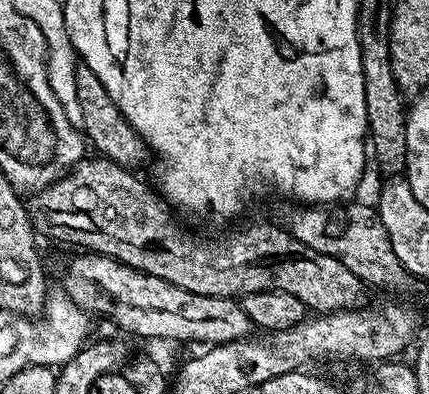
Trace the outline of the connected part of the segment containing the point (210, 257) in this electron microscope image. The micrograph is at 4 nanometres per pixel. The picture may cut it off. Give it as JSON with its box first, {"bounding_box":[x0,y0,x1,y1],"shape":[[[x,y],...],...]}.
{"bounding_box":[30,155,366,315],"shape":[[[99,155],[93,156],[91,159],[85,159],[79,165],[72,166],[71,170],[64,174],[60,180],[52,185],[48,185],[45,189],[41,189],[35,194],[30,201],[31,218],[35,224],[35,228],[41,234],[49,233],[56,241],[69,241],[72,245],[81,245],[79,248],[84,251],[93,253],[101,253],[104,257],[112,257],[116,261],[128,265],[132,269],[137,269],[143,273],[154,275],[158,279],[166,279],[174,287],[182,287],[186,291],[190,291],[194,295],[210,295],[211,297],[230,297],[233,299],[242,299],[251,293],[270,293],[273,289],[282,291],[286,295],[294,295],[294,299],[302,299],[305,310],[311,311],[316,315],[329,314],[334,312],[342,312],[343,309],[355,309],[361,304],[360,301],[366,292],[364,282],[358,279],[358,275],[354,275],[354,271],[349,271],[347,267],[342,267],[342,263],[338,263],[338,259],[330,259],[330,255],[322,255],[322,251],[314,251],[314,247],[306,247],[306,243],[302,243],[298,239],[294,239],[287,228],[271,225],[268,221],[256,221],[253,225],[240,225],[237,229],[232,229],[229,233],[224,233],[221,237],[191,237],[188,233],[180,230],[180,225],[175,221],[173,210],[167,201],[144,181],[136,178],[137,174],[131,169],[124,169],[120,165],[107,161],[105,157]]]}

